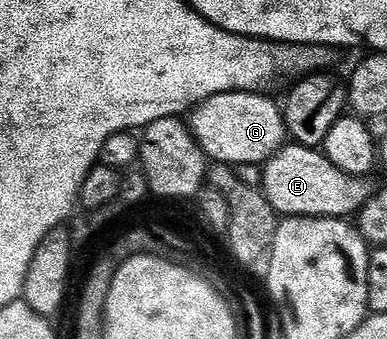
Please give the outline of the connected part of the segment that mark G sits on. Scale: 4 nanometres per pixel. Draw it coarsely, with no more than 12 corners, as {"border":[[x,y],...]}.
{"border":[[253,91],[190,112],[208,160],[262,165],[288,138],[280,104]]}

